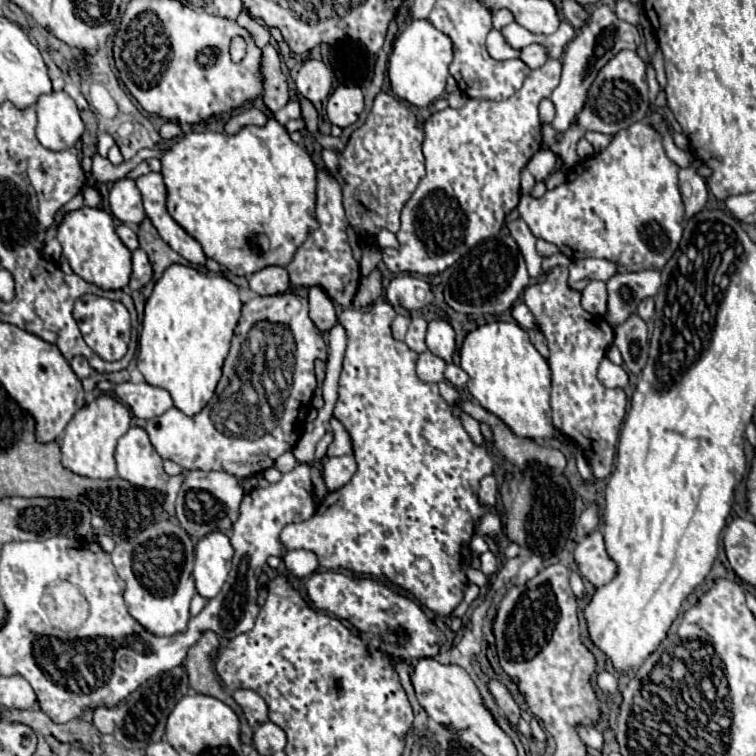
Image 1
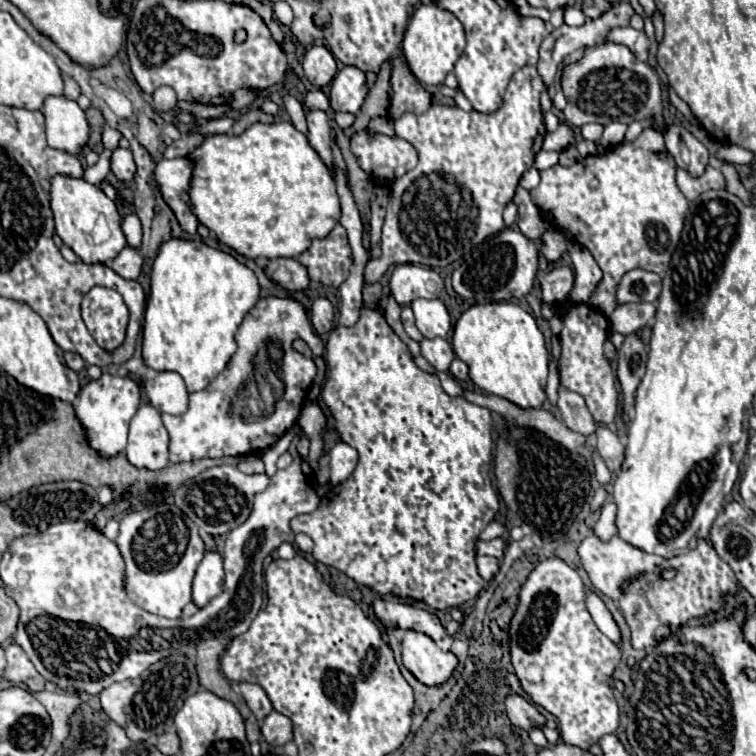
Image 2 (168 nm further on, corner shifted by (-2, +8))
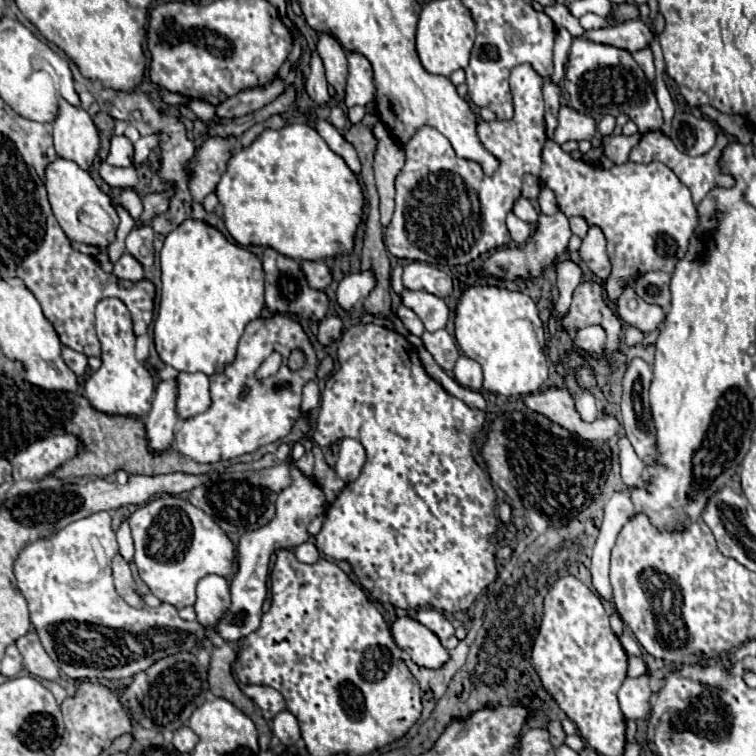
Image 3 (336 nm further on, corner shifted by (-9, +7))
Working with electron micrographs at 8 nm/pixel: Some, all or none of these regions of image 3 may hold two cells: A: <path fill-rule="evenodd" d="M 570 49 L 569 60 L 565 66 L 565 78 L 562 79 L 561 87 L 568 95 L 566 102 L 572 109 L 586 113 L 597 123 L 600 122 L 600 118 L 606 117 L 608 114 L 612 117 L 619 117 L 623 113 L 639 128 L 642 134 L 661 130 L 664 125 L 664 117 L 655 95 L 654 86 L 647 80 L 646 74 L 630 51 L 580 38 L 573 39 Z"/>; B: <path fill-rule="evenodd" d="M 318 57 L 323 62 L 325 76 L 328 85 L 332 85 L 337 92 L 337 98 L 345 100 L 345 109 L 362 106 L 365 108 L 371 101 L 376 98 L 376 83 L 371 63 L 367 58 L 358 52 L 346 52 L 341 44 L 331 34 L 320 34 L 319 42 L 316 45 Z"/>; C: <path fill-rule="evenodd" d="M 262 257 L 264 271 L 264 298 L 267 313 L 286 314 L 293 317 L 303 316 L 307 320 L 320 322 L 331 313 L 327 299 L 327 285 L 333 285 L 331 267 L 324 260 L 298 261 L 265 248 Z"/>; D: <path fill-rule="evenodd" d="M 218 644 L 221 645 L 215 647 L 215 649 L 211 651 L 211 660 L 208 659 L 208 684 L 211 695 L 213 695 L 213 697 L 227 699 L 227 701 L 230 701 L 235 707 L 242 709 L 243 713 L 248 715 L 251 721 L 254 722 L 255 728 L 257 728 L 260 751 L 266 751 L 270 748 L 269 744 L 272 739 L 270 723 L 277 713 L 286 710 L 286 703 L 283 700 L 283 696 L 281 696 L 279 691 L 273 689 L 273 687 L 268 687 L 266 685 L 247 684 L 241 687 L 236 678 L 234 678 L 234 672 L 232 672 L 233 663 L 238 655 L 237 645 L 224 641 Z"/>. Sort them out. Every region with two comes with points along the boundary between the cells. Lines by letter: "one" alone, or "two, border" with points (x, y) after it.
A: one
B: two, border (347, 53), (347, 74), (342, 98)
C: two, border (300, 261), (300, 270), (306, 282), (312, 288), (326, 291)
D: two, border (243, 687), (243, 692), (251, 699), (269, 724)

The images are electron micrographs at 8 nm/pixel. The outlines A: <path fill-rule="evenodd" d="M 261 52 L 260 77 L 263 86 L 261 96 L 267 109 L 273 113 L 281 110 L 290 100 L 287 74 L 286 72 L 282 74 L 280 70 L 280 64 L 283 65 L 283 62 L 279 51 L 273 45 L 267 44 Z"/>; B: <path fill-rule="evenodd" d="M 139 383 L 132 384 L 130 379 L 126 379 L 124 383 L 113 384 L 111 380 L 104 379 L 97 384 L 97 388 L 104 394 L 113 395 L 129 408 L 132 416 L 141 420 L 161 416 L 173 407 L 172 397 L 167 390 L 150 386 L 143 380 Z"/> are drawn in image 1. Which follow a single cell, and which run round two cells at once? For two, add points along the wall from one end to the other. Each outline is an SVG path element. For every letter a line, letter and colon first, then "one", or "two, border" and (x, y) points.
A: one
B: one

